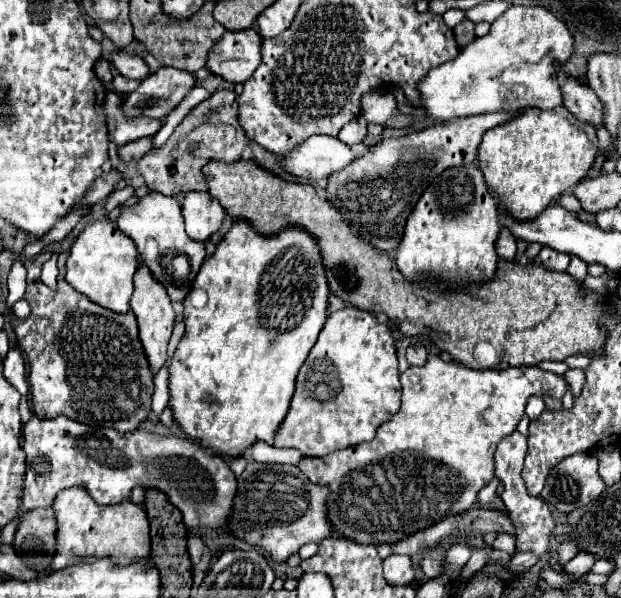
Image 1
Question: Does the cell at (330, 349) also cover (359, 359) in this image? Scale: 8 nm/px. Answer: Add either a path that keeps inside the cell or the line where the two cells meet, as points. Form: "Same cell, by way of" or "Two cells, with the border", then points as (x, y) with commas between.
Same cell, by way of (362, 351)

